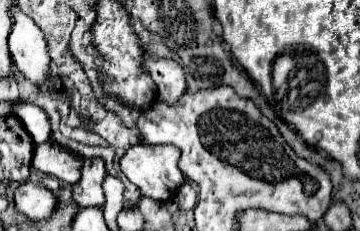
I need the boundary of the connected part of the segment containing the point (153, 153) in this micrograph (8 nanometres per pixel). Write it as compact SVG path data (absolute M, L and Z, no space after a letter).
M144 143L132 145L122 155L120 169L128 177L128 181L140 189L144 197L150 197L156 201L172 199L184 181L184 175L178 169L178 149L174 149L172 145L144 145Z

